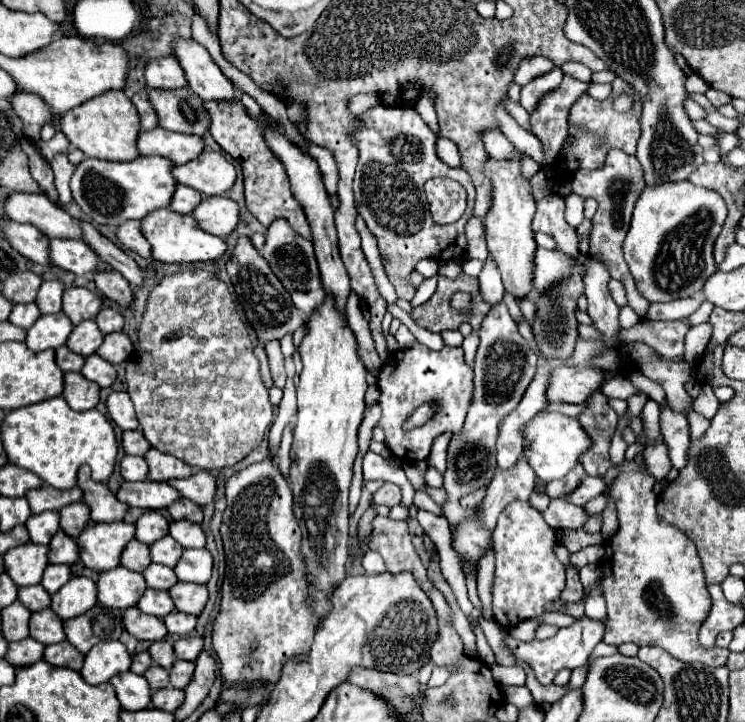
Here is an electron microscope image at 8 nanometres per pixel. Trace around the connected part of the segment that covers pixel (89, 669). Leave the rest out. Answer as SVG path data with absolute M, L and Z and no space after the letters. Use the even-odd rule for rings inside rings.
M101 641L101 645L95 645L87 653L81 675L89 685L99 685L117 673L125 673L129 667L131 655L121 641Z

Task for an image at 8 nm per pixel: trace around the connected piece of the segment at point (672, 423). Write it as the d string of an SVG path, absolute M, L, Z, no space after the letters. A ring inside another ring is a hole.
M669 401L659 403L661 409L661 431L669 449L669 459L675 469L685 467L685 457L689 449L689 421L685 413L673 411Z

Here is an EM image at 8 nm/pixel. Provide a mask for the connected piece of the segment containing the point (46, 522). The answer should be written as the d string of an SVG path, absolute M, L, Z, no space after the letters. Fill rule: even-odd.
M45 511L41 515L31 515L25 525L29 529L31 541L41 543L41 545L49 545L51 537L61 529L57 511Z

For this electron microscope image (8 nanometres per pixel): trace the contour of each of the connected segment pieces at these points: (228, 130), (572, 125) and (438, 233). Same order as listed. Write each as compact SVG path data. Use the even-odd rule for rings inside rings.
M241 99L235 101L205 101L203 103L209 117L211 117L211 135L213 139L221 145L221 149L225 153L229 153L231 157L235 157L243 169L243 183L245 183L245 203L247 209L267 227L271 225L275 219L283 217L291 223L291 227L303 235L305 239L311 241L311 229L305 217L305 211L301 207L301 203L293 197L291 187L289 187L289 177L285 173L285 167L281 165L281 161L273 155L273 151L267 147L263 131L265 125L275 127L283 133L283 127L279 123L275 123L275 119L271 119L269 115L265 119L253 119L247 109L243 107Z
M615 79L613 81L613 95L619 97L619 95L629 95L633 99L633 107L631 111L627 113L619 113L613 109L613 101L615 97L609 97L605 101L597 101L593 97L587 97L587 93L583 93L575 103L573 107L569 109L569 133L567 133L567 139L565 143L569 143L571 139L571 145L565 145L561 157L557 159L557 179L561 181L567 181L571 179L569 173L573 171L573 159L575 163L581 167L581 169L597 169L603 165L605 161L605 155L609 149L621 149L629 155L635 153L635 147L637 147L637 139L639 139L639 115L641 115L641 101L639 97L633 93L633 89L621 81L621 79ZM603 139L603 145L597 147L597 141Z
M377 103L373 109L357 115L355 119L361 123L361 127L357 127L357 131L353 133L353 139L355 139L357 149L359 149L359 163L357 163L357 173L355 173L355 181L353 181L355 207L357 207L359 215L365 219L369 231L375 235L377 245L379 245L379 253L391 261L385 267L385 271L387 271L391 283L395 285L397 295L409 301L413 297L413 287L407 283L407 277L419 259L431 257L437 261L445 261L445 259L453 257L453 253L451 253L453 249L457 249L455 255L463 253L463 249L465 249L465 223L471 219L471 213L473 213L475 189L473 189L473 183L469 181L469 175L463 169L453 169L453 167L447 167L445 163L439 161L437 151L435 151L437 135L425 125L425 121L419 117L419 113L413 105ZM441 173L447 173L447 177L453 177L455 181L459 181L467 189L465 215L451 225L437 225L431 219L429 203L425 203L425 195L423 195L425 181L431 177L443 177Z

